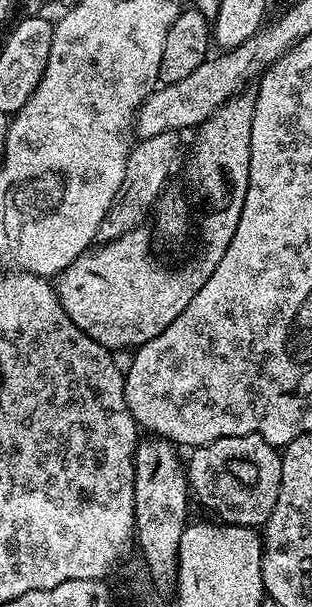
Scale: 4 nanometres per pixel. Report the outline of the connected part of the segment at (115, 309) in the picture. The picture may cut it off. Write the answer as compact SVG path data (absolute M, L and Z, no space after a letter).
M243 91L228 99L198 126L194 137L194 150L190 153L190 166L186 173L192 184L198 188L202 201L206 204L206 213L202 217L202 250L195 255L194 261L187 265L178 265L169 269L154 258L154 249L150 246L150 233L146 227L139 227L120 235L114 241L108 241L81 253L65 271L56 278L58 301L64 311L84 335L96 339L105 349L111 351L133 351L138 346L156 339L192 303L192 295L208 283L208 275L216 271L220 259L224 259L224 251L228 251L228 243L232 243L232 235L236 235L236 223L240 223L240 211L244 211L244 195L248 195L248 167L252 163L252 115L256 115L257 92Z

